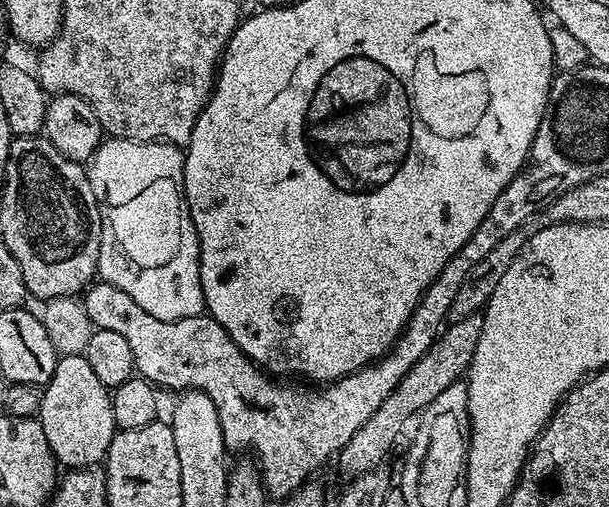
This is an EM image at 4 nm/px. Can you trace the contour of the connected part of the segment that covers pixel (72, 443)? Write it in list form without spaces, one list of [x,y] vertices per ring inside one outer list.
[[[84,355],[58,356],[55,375],[43,387],[39,420],[43,427],[43,435],[47,435],[47,443],[54,457],[66,470],[97,467],[104,462],[107,451],[111,447],[111,439],[119,432],[115,415],[111,411],[112,402],[111,391],[106,385],[99,383],[91,363],[87,363]]]

